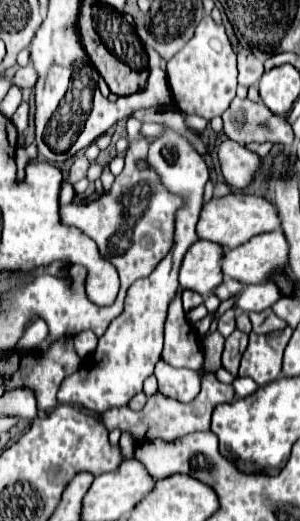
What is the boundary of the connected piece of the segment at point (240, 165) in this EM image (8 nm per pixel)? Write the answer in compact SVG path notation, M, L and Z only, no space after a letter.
M223 141L219 145L217 155L221 161L221 173L233 189L249 185L261 167L259 155L247 151L243 145L235 141Z

